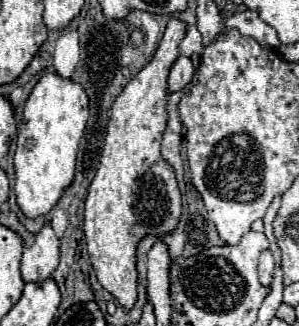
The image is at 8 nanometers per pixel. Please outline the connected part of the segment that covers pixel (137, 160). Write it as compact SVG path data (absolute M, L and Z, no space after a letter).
M171 18L153 60L115 98L99 170L85 200L83 230L93 270L99 284L127 310L133 308L137 300L135 244L147 234L163 238L181 218L181 194L175 172L161 158L159 144L167 126L167 76L179 56L179 42L185 34L187 24L179 18Z

